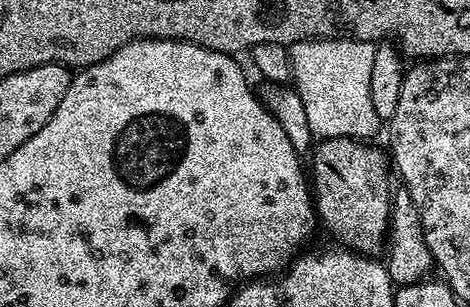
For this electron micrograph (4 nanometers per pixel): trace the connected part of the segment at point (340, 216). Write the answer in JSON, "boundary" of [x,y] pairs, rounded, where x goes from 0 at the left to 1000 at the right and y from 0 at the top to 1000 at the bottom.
{"boundary":[[[721,446],[681,456],[664,489],[666,505],[666,564],[662,550],[662,596],[670,603],[670,635],[666,635],[666,658],[670,671],[670,694],[677,717],[687,720],[689,733],[700,746],[702,759],[723,785],[719,785],[732,808],[743,808],[757,824],[774,824],[777,834],[800,834],[802,821],[811,824],[817,814],[819,788],[826,769],[828,707],[834,664],[836,609],[828,603],[828,564],[832,577],[832,544],[828,534],[826,508],[813,492],[813,498],[798,479],[789,479],[791,469],[745,453],[740,446]]]}

